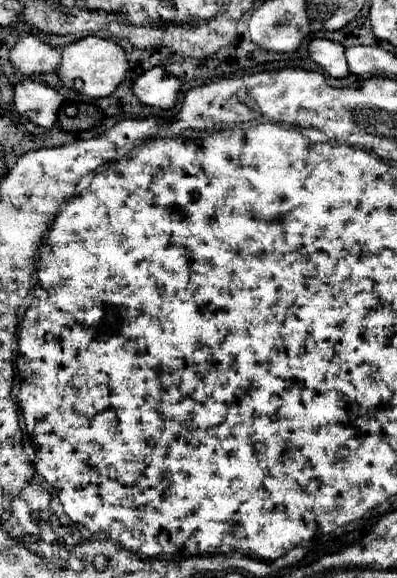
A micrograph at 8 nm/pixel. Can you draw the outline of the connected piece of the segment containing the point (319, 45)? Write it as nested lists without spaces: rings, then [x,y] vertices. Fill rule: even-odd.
[[[316,38],[316,40],[310,42],[308,50],[310,50],[310,58],[316,64],[320,64],[332,78],[340,80],[340,78],[346,78],[350,74],[350,68],[348,68],[342,44]]]

